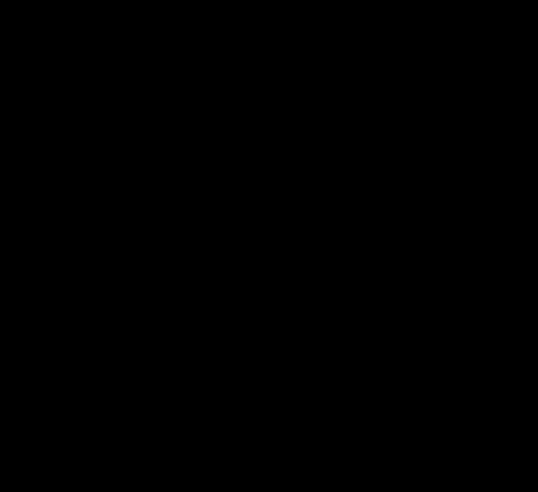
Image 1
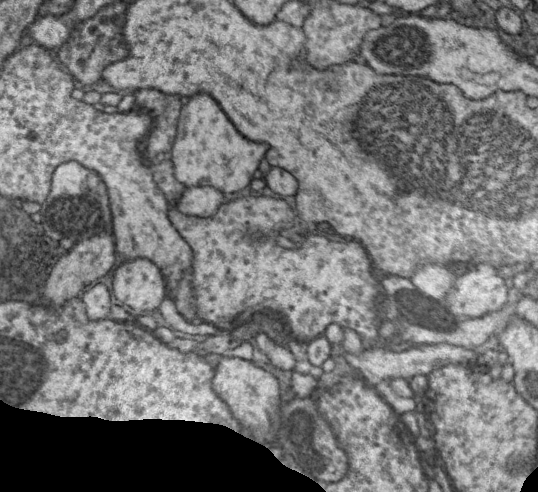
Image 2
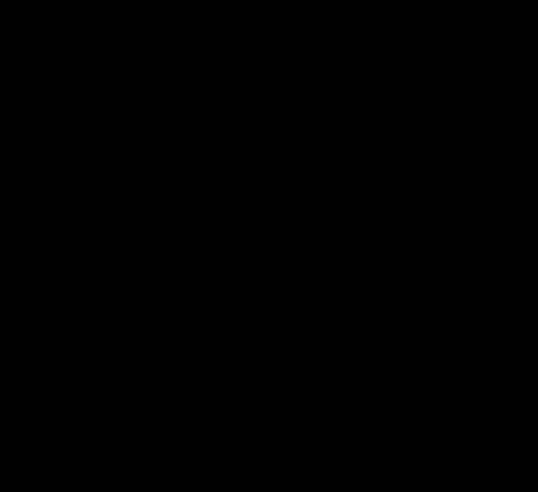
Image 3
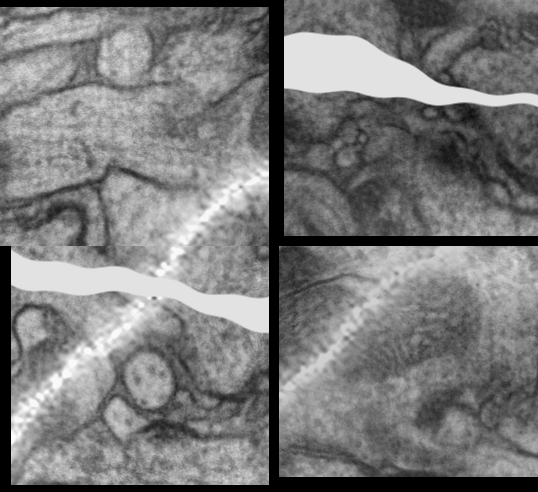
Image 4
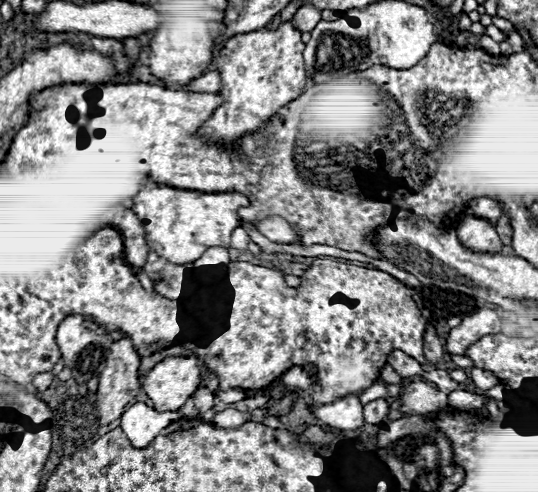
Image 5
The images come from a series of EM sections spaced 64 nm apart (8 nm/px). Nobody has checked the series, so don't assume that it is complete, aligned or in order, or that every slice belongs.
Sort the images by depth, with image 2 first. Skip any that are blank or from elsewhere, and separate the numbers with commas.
2, 4, 5

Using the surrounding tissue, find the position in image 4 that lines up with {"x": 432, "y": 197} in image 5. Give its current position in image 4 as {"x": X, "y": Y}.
{"x": 415, "y": 380}

